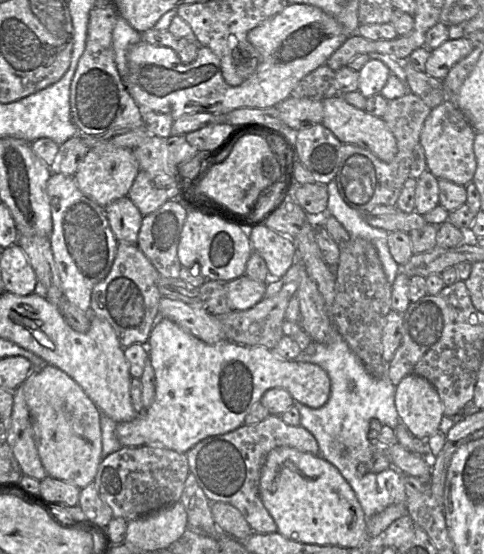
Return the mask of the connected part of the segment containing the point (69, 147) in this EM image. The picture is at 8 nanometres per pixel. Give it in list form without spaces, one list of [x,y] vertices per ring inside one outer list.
[[[81,134],[68,139],[60,145],[53,164],[49,166],[51,173],[74,176],[89,150],[90,148],[84,142],[84,137]]]

